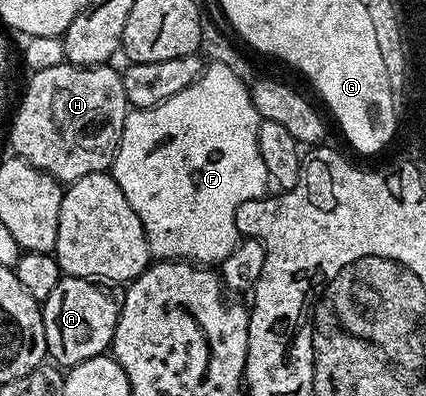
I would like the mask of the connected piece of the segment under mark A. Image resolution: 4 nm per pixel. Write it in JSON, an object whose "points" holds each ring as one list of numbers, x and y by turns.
{"points":[[64,275,61,276,58,287,54,287,54,291,50,291,48,298,42,302,48,357,57,366,71,367,91,357,98,357,109,352,120,314,120,301,117,298,112,298,103,288,107,289,103,284,87,277]]}

